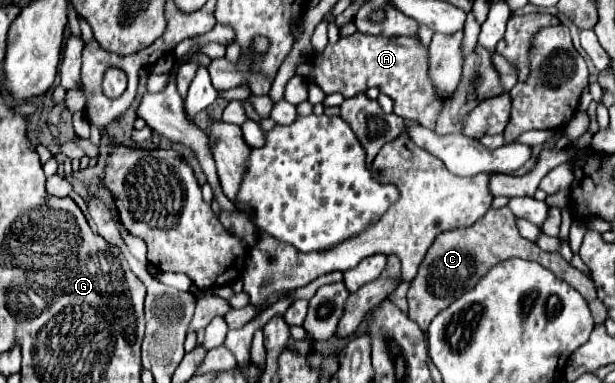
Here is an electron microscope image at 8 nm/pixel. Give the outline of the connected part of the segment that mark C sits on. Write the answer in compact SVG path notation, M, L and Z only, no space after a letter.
M505 206L505 208L499 208L499 210L491 208L485 216L481 216L469 228L447 230L447 232L441 232L435 238L435 242L431 244L423 262L419 264L419 272L413 278L413 282L409 286L409 292L407 292L409 318L413 322L417 322L419 328L425 332L429 322L441 310L445 310L453 300L457 300L467 290L471 290L487 274L487 270L491 270L495 264L499 264L503 260L509 260L509 258L523 258L523 260L539 262L543 268L551 270L557 278L561 278L563 282L569 282L569 286L573 286L587 302L597 298L593 280L587 278L577 268L573 268L571 264L567 264L561 254L557 254L557 252L547 254L547 252L539 250L537 244L521 238L519 230L517 230L517 224L515 224L515 216Z

